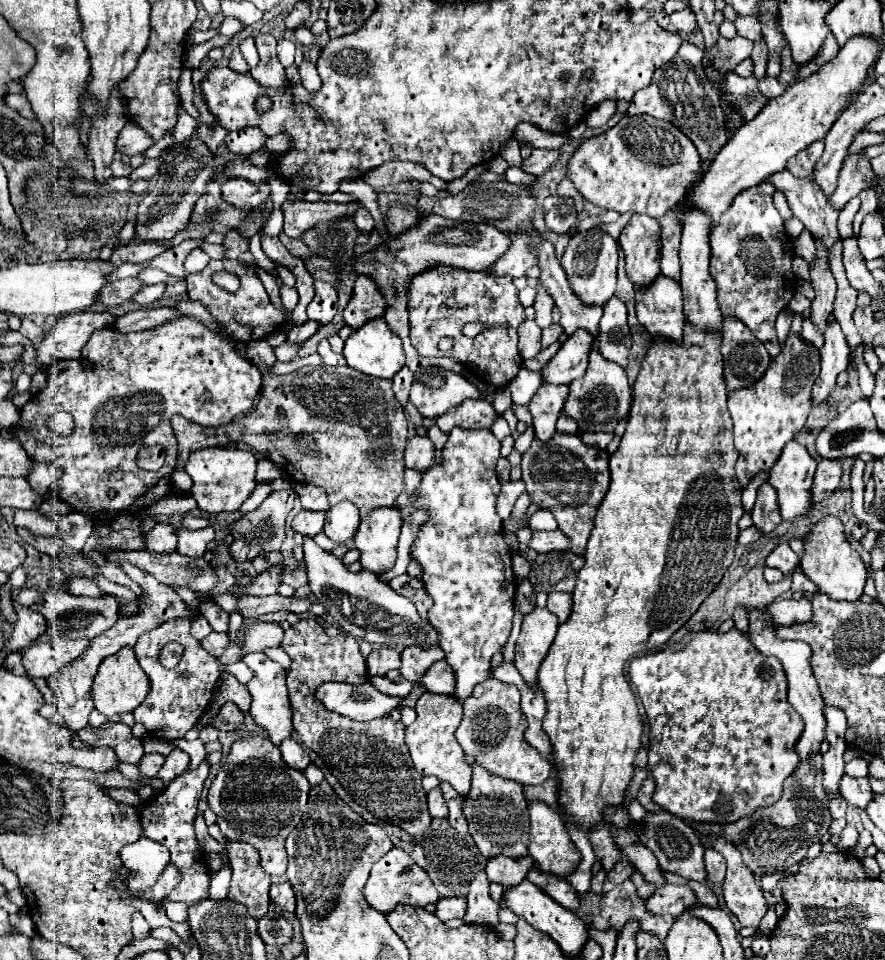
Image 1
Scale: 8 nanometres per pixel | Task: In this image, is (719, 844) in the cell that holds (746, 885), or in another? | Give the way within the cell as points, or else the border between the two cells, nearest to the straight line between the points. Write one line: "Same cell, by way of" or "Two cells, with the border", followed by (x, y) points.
Same cell, by way of (734, 866)

